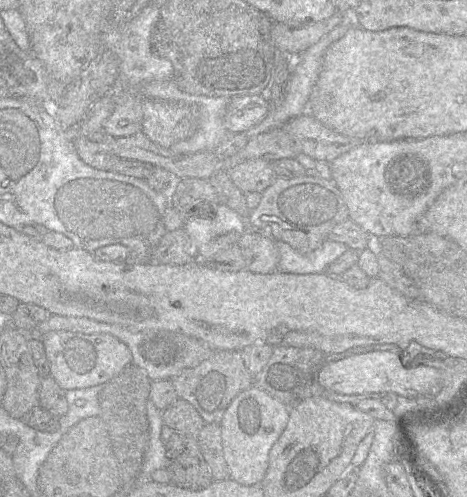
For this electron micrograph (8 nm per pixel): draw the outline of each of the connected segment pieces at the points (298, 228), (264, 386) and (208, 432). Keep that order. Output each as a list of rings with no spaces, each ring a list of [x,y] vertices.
[[[307,173],[292,178],[276,177],[262,192],[259,205],[250,211],[248,222],[261,229],[275,242],[283,241],[305,254],[317,249],[328,239],[331,229],[348,218],[348,207],[333,179]]]
[[[275,346],[273,354],[259,374],[254,376],[254,385],[288,407],[301,402],[301,391],[317,376],[326,354],[311,347]]]
[[[205,423],[196,440],[214,481],[229,479],[230,471],[223,455],[220,424]]]

